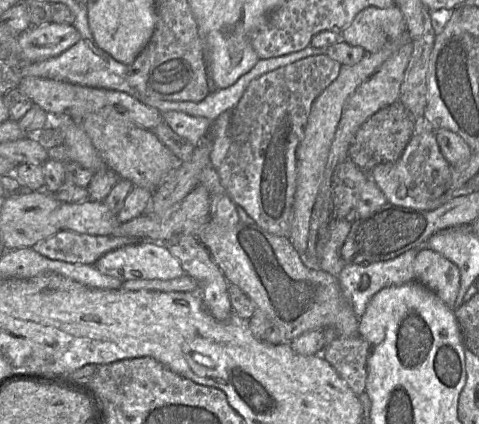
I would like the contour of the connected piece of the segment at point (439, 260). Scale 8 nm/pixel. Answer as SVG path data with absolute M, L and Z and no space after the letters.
M424 248L416 255L413 272L415 281L435 293L454 310L460 271L453 262L431 249Z

